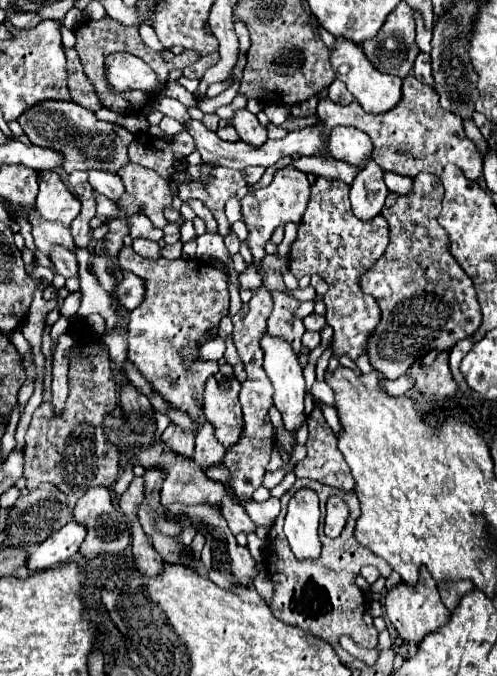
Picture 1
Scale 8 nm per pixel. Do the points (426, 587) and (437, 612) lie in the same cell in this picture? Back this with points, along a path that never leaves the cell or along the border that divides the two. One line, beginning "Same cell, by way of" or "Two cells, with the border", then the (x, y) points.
Same cell, by way of (429, 603)

